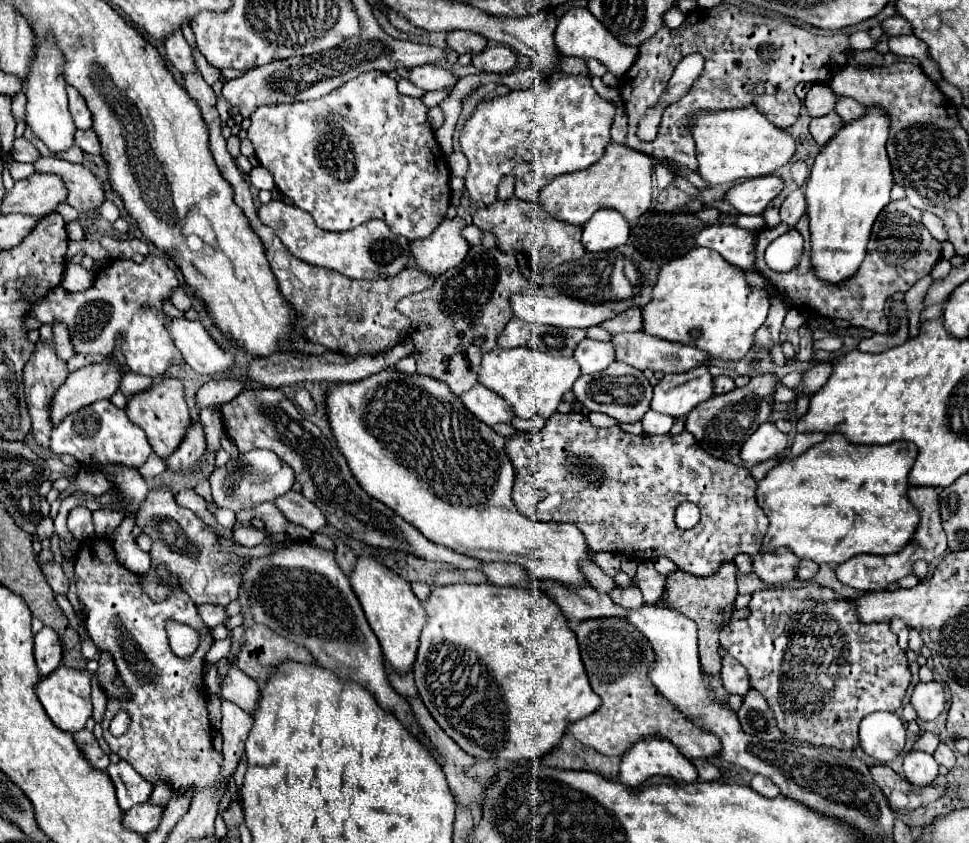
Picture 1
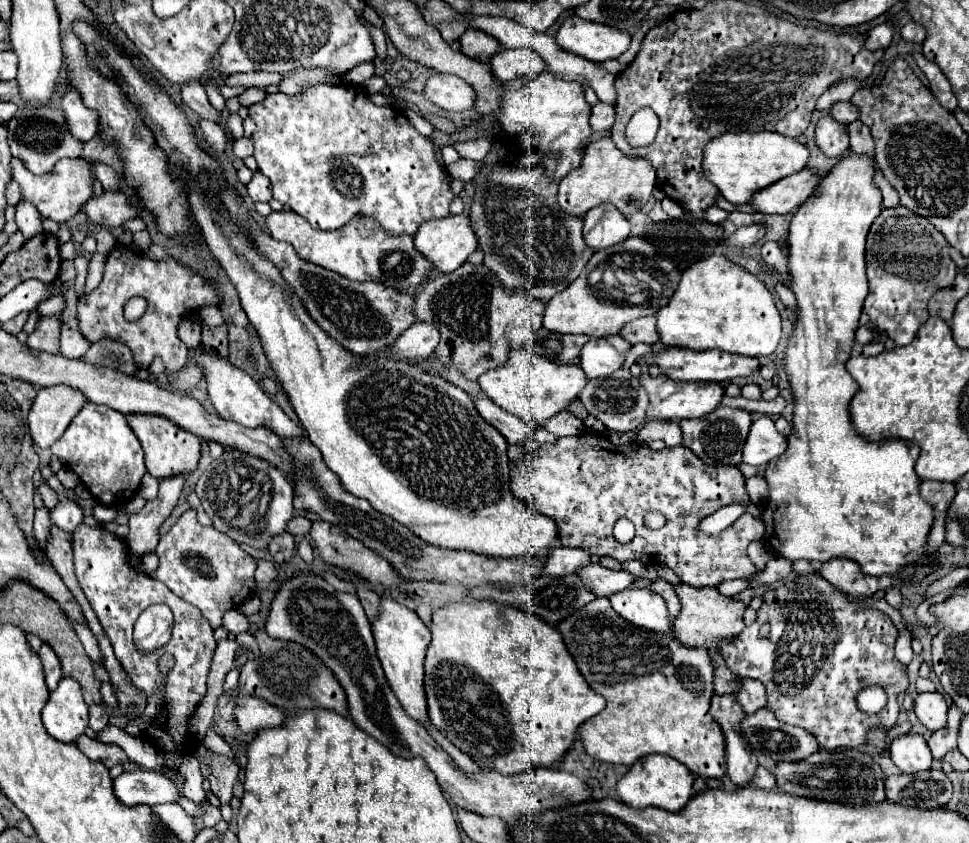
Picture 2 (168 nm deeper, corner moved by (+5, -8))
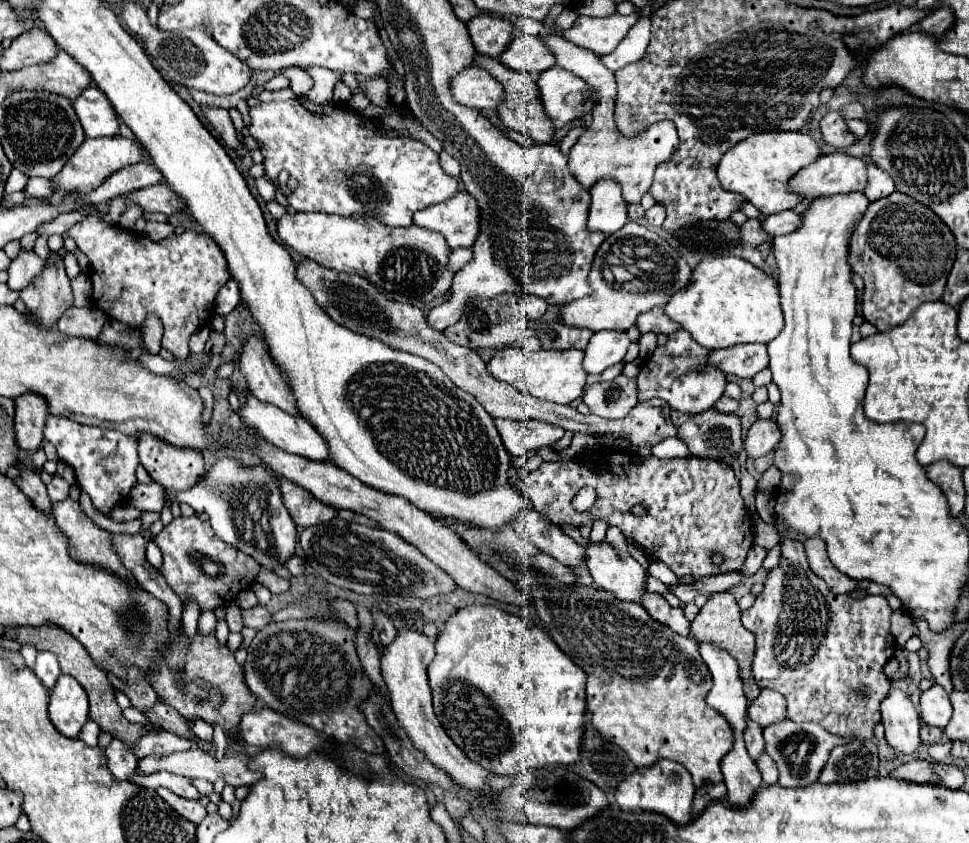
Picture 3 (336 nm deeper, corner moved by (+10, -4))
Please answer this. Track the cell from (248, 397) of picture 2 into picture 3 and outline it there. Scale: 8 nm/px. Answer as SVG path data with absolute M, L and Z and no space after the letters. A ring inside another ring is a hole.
M252 394L248 396L248 402L242 404L240 416L242 416L244 422L256 426L260 430L260 434L270 444L276 444L280 450L308 458L308 460L314 460L314 462L330 462L330 452L328 452L326 440L320 436L320 432L316 432L316 428L312 428L312 424L308 424L308 420L290 416L290 414L282 412L280 408L276 408L272 404L264 404L264 402L256 400Z

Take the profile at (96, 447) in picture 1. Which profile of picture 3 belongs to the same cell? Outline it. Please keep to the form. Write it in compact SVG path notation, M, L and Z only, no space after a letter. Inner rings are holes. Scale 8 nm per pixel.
M50 416L44 426L44 438L54 444L58 460L72 466L78 486L92 498L96 510L108 516L112 508L126 504L130 488L136 484L136 468L140 464L136 438L116 430L84 426L66 416Z

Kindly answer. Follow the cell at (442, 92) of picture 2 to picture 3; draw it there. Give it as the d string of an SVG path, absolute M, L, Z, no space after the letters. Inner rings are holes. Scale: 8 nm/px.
M478 66L466 68L456 76L456 80L452 80L452 94L460 104L480 110L496 108L506 100L502 84Z

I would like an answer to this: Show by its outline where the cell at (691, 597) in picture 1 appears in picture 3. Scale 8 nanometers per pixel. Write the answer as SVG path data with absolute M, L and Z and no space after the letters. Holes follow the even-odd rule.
M718 592L714 594L698 612L698 616L692 620L692 638L696 640L708 640L716 642L720 648L730 652L738 662L742 670L742 680L744 680L744 694L752 702L760 694L760 688L752 680L752 656L754 656L754 638L752 632L748 632L742 622L740 622L740 608L736 604L736 598L730 592Z

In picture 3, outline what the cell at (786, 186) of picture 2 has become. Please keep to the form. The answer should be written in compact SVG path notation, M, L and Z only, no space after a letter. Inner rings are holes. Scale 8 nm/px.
M834 152L798 172L798 176L792 178L790 188L802 198L814 200L828 194L864 192L866 182L866 162L862 158Z

